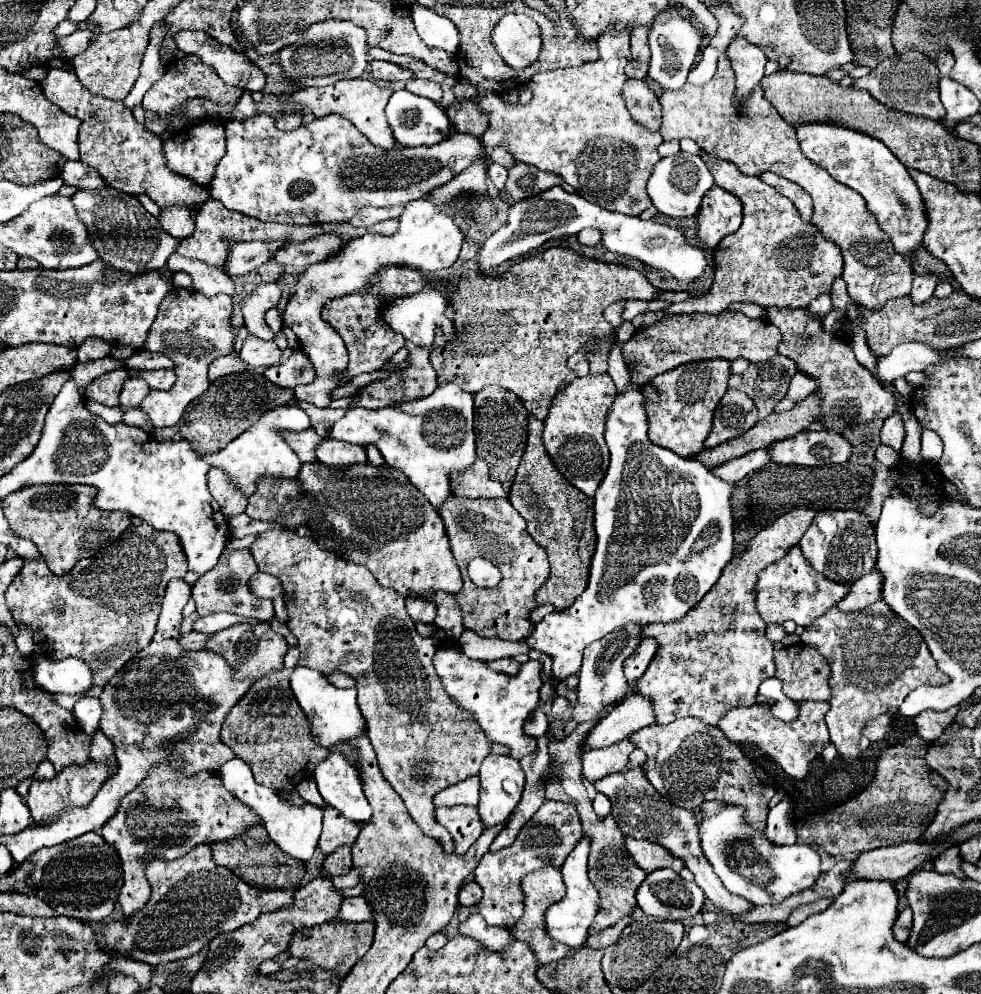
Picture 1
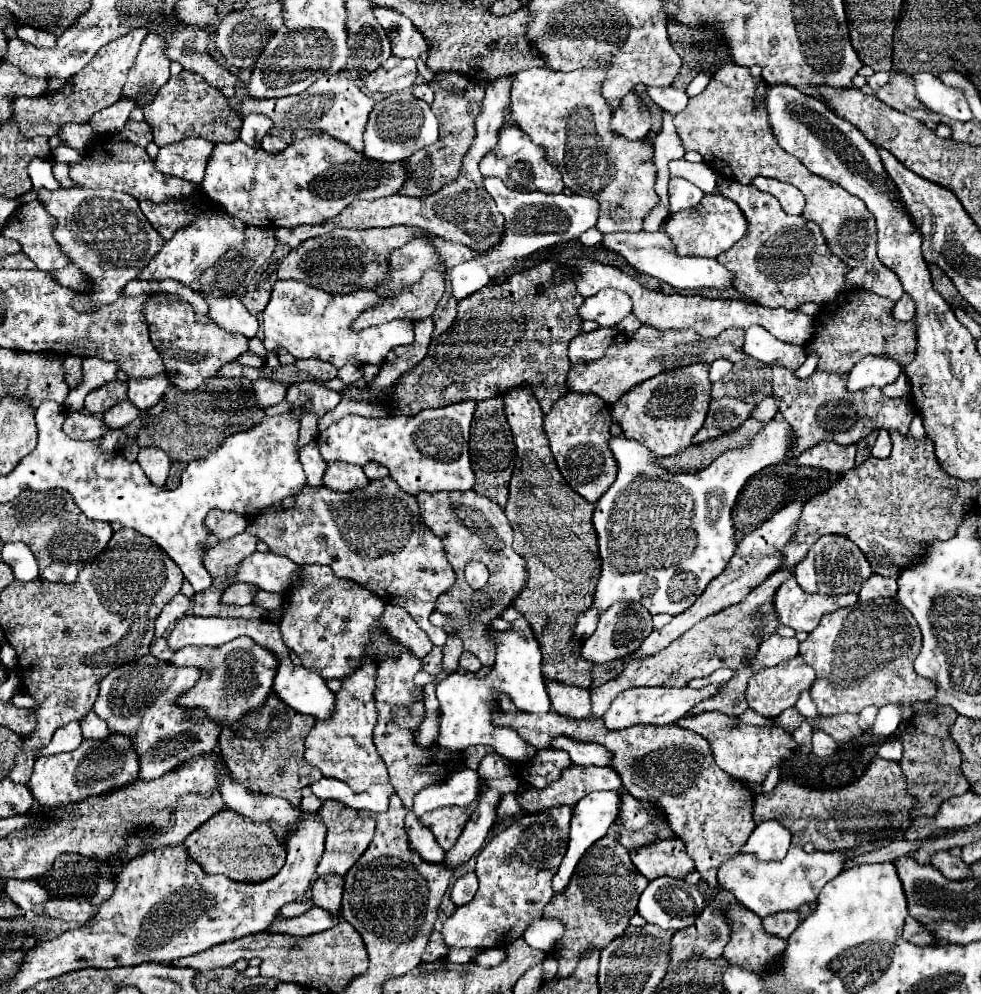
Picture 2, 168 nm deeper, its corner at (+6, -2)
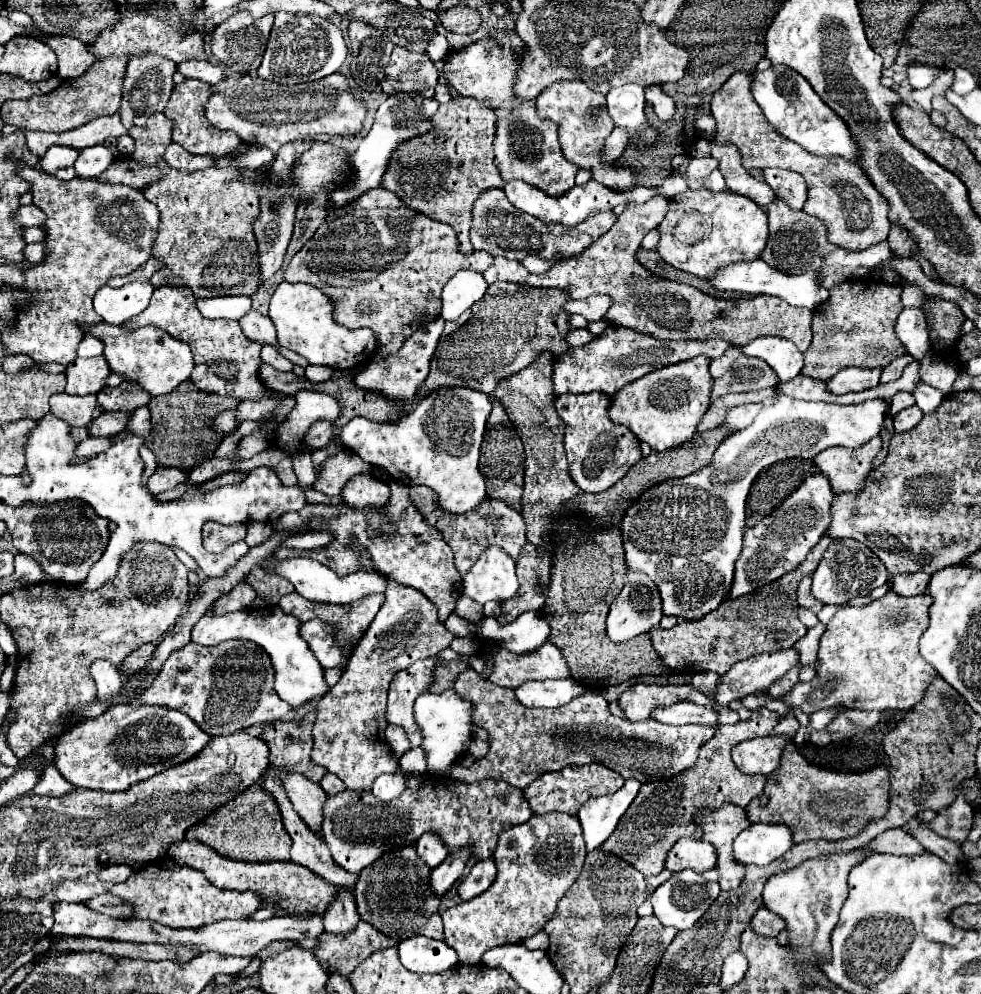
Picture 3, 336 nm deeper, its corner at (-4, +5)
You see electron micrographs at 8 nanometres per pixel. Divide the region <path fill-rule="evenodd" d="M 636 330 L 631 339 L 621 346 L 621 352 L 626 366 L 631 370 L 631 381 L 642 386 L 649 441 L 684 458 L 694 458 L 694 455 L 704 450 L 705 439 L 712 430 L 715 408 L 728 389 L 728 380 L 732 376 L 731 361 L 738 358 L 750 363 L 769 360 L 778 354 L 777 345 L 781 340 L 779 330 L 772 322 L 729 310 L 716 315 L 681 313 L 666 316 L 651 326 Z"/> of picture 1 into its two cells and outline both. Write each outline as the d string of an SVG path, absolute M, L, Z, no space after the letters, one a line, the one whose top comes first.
M723 311L722 314L690 313L666 316L651 326L636 329L630 340L621 346L623 360L631 370L631 381L643 386L659 374L677 366L700 360L744 360L754 363L769 360L777 352L780 332L772 322L753 319L741 312Z
M715 358L714 360L700 360L682 364L659 374L655 379L642 386L641 392L645 398L645 412L648 420L648 438L661 448L666 448L684 458L694 458L698 452L704 450L704 442L712 430L712 420L719 400L728 389L728 380L732 376L731 361Z

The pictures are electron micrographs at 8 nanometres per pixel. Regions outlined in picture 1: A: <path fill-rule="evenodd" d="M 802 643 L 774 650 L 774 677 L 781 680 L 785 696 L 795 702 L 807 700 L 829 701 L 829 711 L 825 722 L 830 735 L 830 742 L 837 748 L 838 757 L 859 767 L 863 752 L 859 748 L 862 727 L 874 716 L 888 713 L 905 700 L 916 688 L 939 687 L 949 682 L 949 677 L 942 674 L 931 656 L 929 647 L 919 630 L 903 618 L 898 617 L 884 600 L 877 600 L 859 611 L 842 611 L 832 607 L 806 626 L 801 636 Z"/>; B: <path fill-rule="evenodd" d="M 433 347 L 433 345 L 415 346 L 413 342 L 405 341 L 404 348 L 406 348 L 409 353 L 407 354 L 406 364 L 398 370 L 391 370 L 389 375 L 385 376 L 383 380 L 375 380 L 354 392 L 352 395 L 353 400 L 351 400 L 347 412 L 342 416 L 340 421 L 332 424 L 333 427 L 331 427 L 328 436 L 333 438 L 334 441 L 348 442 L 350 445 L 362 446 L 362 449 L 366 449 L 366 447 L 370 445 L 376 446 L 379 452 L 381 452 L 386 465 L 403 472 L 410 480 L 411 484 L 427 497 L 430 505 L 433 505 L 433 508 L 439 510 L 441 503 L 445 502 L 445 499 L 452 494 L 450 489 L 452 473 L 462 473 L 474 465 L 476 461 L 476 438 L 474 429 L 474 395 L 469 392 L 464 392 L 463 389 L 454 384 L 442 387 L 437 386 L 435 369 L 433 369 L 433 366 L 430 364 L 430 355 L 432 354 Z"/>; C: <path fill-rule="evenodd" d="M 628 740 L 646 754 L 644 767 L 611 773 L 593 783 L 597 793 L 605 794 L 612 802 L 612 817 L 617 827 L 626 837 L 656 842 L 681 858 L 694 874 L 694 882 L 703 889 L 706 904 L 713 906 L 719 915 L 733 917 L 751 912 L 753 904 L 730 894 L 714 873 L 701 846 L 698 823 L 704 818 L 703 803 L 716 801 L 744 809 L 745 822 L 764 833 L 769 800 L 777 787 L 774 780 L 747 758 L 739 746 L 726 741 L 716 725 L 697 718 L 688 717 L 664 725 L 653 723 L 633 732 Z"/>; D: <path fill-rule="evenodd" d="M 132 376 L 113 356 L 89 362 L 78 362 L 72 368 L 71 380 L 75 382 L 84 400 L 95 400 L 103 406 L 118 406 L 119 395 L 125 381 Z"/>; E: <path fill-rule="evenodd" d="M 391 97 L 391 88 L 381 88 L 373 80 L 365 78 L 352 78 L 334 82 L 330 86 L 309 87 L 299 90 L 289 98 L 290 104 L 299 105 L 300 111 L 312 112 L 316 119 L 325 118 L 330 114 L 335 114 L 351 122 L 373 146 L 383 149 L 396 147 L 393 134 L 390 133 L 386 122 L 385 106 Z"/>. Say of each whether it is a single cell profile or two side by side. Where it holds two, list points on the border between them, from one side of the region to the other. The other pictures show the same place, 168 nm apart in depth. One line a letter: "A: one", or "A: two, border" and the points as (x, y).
A: two, border (801, 643), (815, 649), (828, 664), (829, 676), (827, 683), (830, 689), (828, 700)
B: two, border (438, 387), (424, 397), (381, 409), (361, 406), (349, 408)
C: two, border (643, 768), (644, 776), (659, 793), (671, 802), (686, 808), (699, 821)
D: two, border (124, 369), (116, 368), (99, 375), (85, 389), (85, 399)
E: one

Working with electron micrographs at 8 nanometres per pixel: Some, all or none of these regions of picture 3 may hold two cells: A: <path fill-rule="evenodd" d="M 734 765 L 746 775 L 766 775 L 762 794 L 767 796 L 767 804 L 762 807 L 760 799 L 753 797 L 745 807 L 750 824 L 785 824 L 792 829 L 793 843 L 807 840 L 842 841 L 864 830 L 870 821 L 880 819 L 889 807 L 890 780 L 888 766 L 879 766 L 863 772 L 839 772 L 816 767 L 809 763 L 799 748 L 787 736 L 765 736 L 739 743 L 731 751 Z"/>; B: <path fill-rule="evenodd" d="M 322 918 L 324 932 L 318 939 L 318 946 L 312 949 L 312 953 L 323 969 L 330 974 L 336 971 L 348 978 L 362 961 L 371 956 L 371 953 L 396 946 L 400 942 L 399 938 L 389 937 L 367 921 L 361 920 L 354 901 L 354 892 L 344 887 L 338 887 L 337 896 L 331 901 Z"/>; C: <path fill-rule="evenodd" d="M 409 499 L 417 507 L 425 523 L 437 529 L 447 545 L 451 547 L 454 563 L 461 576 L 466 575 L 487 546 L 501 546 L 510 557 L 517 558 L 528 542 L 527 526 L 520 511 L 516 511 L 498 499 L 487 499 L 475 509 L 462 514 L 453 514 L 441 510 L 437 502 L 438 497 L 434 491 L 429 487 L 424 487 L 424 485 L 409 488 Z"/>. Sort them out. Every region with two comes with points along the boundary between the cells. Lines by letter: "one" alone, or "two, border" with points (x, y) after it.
A: two, border (788, 739), (780, 752), (779, 764), (766, 776)
B: two, border (360, 919), (356, 926), (346, 934), (340, 935), (324, 932)
C: one

